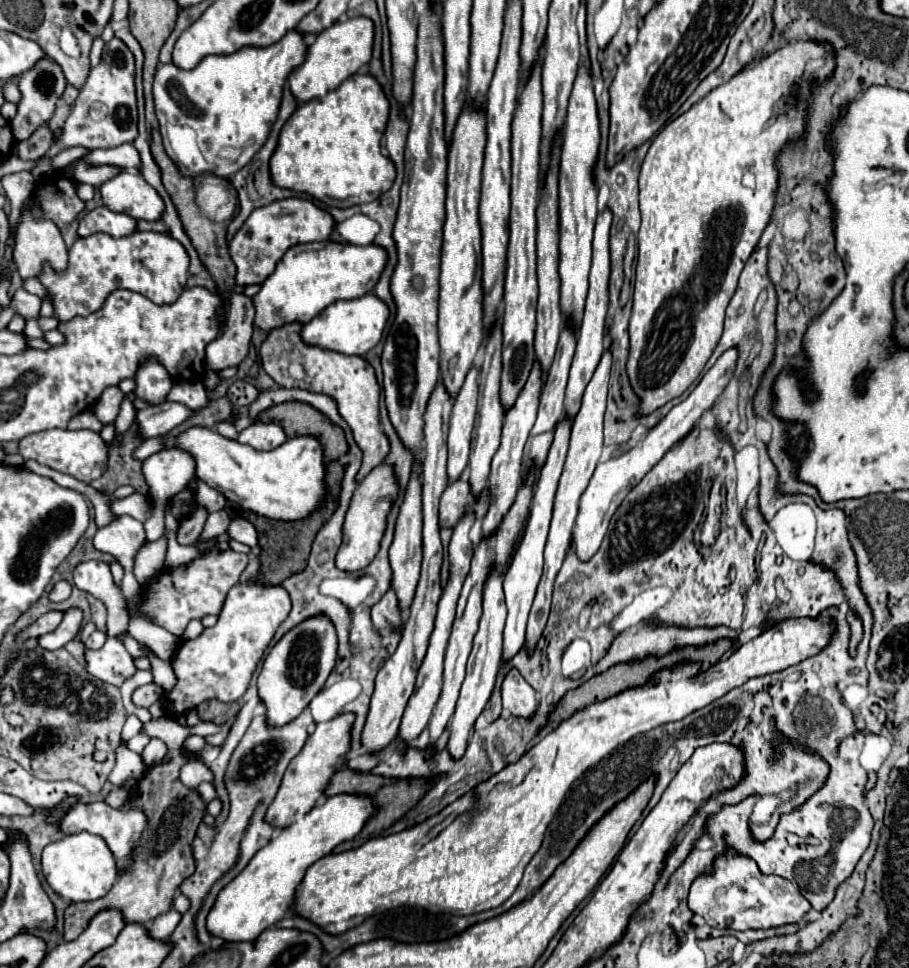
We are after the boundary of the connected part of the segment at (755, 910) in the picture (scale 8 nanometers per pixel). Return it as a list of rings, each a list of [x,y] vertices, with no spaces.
[[[727,847],[725,853],[717,855],[713,869],[707,875],[699,875],[689,891],[689,909],[701,915],[715,929],[769,929],[785,923],[799,923],[811,905],[801,895],[799,885],[779,875],[763,875],[757,863]]]

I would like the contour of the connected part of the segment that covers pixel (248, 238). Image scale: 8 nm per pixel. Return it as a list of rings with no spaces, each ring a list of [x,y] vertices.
[[[283,199],[259,207],[249,215],[249,219],[243,223],[243,227],[235,233],[235,237],[229,243],[229,253],[237,267],[237,285],[261,285],[273,273],[273,267],[279,263],[281,255],[289,247],[299,243],[327,241],[333,227],[333,217],[307,199]]]

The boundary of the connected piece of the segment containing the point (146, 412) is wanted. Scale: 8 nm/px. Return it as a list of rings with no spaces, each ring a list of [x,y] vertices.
[[[161,403],[137,411],[137,437],[153,439],[181,425],[193,411],[179,403]]]

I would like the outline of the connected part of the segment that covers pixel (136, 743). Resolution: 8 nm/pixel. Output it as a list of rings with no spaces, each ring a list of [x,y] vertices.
[[[141,729],[141,733],[137,733],[137,735],[129,741],[129,749],[131,749],[131,751],[135,751],[135,753],[141,753],[141,751],[143,751],[143,747],[149,743],[149,739],[151,739],[151,737]]]

